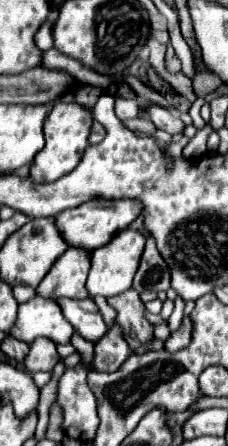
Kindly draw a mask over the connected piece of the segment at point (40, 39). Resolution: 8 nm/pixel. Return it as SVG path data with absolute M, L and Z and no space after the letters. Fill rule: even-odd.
M54 21L45 22L34 36L35 43L40 50L46 51L53 48L52 28Z

